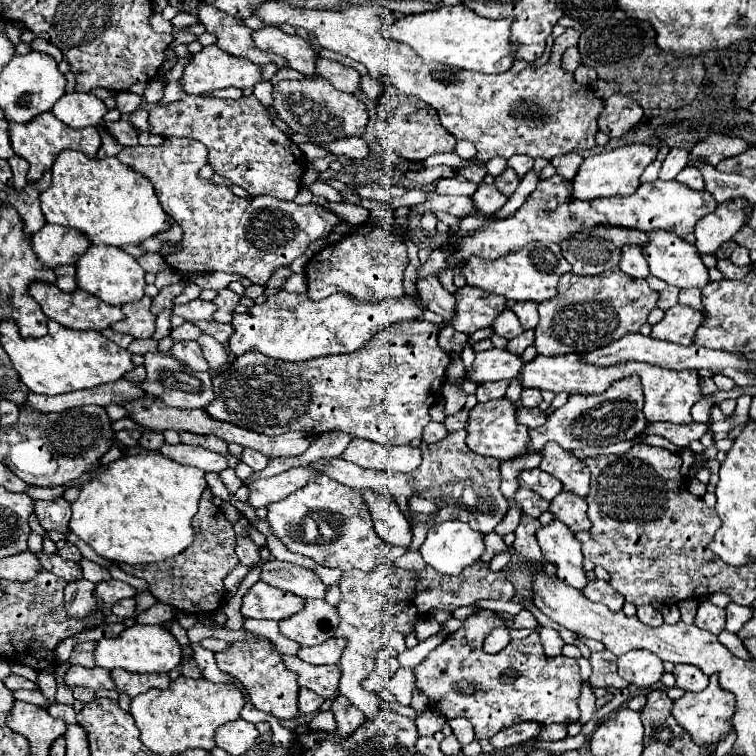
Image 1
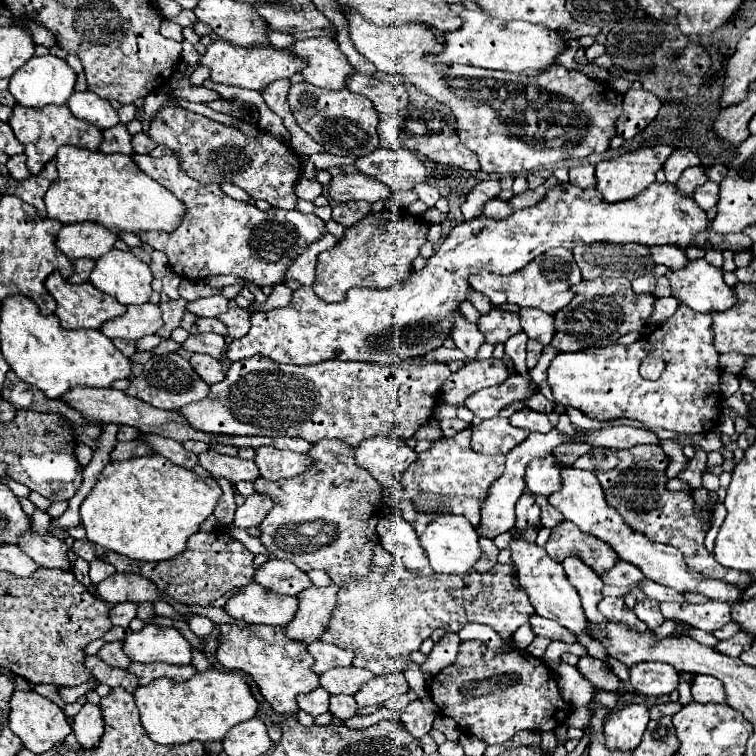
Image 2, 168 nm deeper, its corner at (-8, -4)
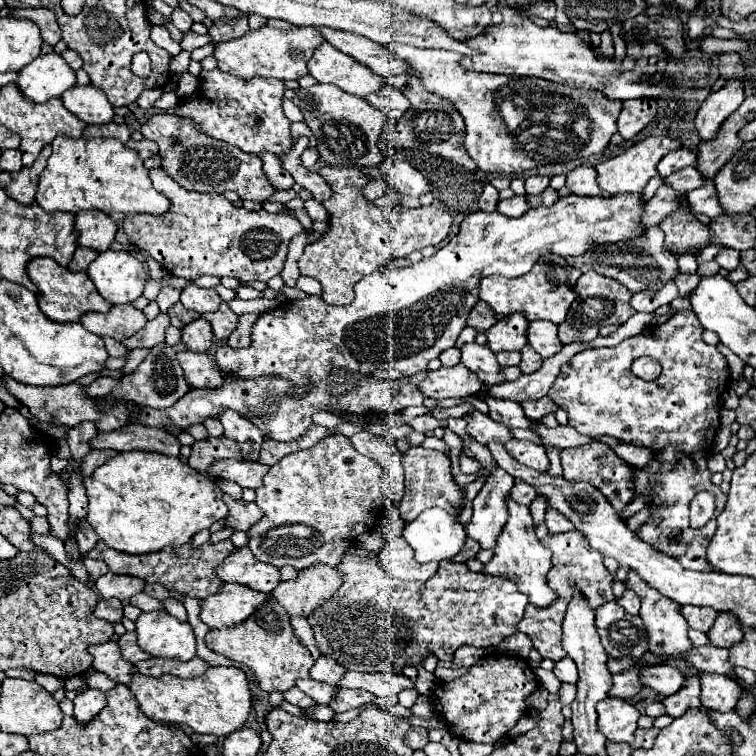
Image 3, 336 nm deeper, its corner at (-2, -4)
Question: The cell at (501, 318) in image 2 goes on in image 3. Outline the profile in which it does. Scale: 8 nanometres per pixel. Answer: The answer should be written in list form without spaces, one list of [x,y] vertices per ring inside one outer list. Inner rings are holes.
[[[513,313],[509,317],[503,317],[489,329],[487,345],[493,353],[499,351],[521,351],[527,345],[527,319],[521,313]]]

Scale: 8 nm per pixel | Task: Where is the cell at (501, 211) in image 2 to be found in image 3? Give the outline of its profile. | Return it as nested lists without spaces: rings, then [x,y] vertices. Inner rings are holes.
[[[513,197],[513,199],[505,199],[501,201],[501,205],[497,205],[499,213],[505,213],[507,217],[521,217],[529,211],[529,203],[525,197]]]

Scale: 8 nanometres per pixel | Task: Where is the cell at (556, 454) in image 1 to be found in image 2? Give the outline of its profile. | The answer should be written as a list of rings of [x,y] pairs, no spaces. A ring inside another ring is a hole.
[[[563,467],[561,479],[563,479],[563,489],[549,497],[551,505],[555,505],[563,513],[563,517],[567,521],[573,521],[581,531],[591,533],[591,535],[599,537],[601,541],[605,541],[607,545],[611,545],[611,549],[615,549],[615,553],[619,555],[621,561],[633,563],[635,567],[639,567],[645,573],[645,577],[653,579],[655,583],[673,587],[679,593],[683,593],[683,591],[703,593],[703,595],[711,597],[713,601],[729,601],[731,603],[741,595],[741,591],[737,587],[727,585],[725,581],[707,579],[701,573],[687,567],[687,563],[683,561],[683,553],[679,553],[679,549],[665,545],[665,543],[653,543],[643,533],[637,533],[631,527],[627,527],[623,517],[615,509],[609,509],[605,495],[603,495],[603,489],[601,489],[597,477],[591,471],[583,471],[583,469],[575,469],[575,467]]]

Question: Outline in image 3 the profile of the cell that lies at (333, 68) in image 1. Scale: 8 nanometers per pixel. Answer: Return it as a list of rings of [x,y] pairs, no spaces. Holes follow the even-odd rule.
[[[385,85],[377,93],[371,93],[367,101],[375,105],[391,121],[399,121],[409,109],[409,99],[397,87],[391,87],[391,85]]]

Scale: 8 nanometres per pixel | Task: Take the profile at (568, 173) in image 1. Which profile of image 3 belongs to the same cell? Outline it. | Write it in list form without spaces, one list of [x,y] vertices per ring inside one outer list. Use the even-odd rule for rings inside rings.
[[[577,167],[567,175],[567,187],[571,189],[571,193],[577,195],[607,195],[605,191],[599,189],[597,185],[597,171],[595,167]]]

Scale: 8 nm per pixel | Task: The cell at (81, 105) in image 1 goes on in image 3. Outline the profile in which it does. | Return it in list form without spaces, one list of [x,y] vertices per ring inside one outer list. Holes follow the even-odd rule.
[[[75,85],[63,93],[63,105],[81,121],[91,125],[105,125],[113,119],[113,107],[105,93],[95,85]]]

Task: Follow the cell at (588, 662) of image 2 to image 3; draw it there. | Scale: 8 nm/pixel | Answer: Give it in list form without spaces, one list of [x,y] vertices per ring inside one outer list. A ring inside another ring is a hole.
[[[565,657],[565,659],[557,661],[553,673],[557,675],[557,679],[561,683],[577,683],[577,679],[579,679],[577,677],[577,667],[575,667],[575,663],[573,663],[571,657]]]

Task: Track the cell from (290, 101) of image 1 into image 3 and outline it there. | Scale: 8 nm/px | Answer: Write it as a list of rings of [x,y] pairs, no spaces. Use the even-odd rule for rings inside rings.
[[[317,83],[309,89],[299,89],[293,103],[303,111],[305,123],[313,131],[325,163],[339,167],[377,167],[383,161],[377,141],[387,119],[365,99],[349,95],[335,85]]]

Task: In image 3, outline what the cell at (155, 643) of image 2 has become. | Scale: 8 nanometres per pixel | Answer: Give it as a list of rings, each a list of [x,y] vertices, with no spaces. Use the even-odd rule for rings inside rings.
[[[165,611],[141,613],[135,625],[141,649],[153,657],[175,657],[189,661],[197,655],[193,627],[189,623],[181,623]]]

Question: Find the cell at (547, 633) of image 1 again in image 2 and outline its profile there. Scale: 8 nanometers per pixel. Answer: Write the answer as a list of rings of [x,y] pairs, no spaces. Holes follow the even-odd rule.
[[[559,661],[557,681],[559,687],[563,687],[563,697],[567,697],[567,703],[571,707],[589,707],[589,703],[597,695],[597,689],[579,675],[577,665]]]

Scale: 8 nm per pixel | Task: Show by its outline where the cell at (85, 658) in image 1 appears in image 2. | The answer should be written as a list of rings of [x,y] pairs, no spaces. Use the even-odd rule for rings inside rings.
[[[115,641],[115,643],[105,643],[101,649],[99,649],[99,659],[105,661],[107,665],[113,665],[113,667],[121,667],[121,669],[127,669],[129,667],[129,657],[123,653],[121,649],[121,641]]]

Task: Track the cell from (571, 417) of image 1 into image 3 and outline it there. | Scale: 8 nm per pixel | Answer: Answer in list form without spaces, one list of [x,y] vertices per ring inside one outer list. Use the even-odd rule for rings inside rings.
[[[491,473],[473,501],[473,519],[467,525],[467,537],[479,543],[481,549],[493,549],[497,533],[505,525],[505,497],[513,487],[513,477],[509,473]]]

